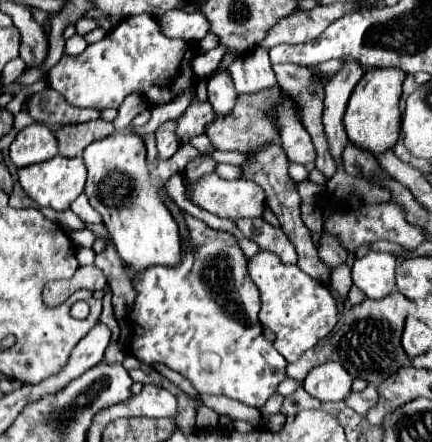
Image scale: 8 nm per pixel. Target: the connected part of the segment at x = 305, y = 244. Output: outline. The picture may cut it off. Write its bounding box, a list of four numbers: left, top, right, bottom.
[244,143,332,285]

